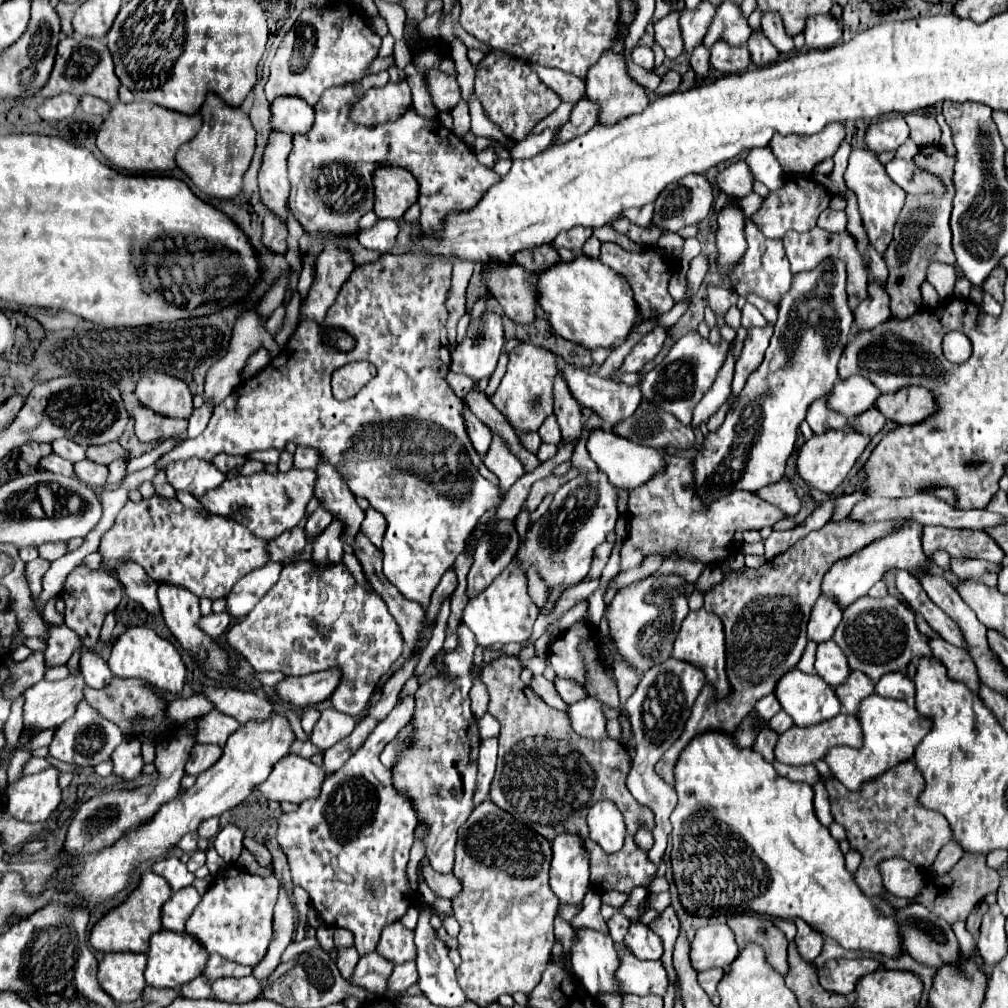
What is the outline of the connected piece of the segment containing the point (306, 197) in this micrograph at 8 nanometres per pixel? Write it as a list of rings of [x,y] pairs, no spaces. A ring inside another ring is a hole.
[[[379,72],[363,78],[361,82],[353,86],[335,86],[327,90],[321,100],[315,104],[315,124],[307,134],[295,134],[293,136],[293,150],[289,154],[289,182],[291,182],[291,196],[289,196],[289,208],[293,210],[295,218],[303,224],[303,228],[311,234],[317,230],[327,230],[335,234],[355,234],[357,232],[357,220],[373,210],[373,186],[371,186],[371,172],[379,166],[403,166],[407,168],[419,182],[420,206],[419,224],[423,228],[423,234],[433,234],[443,228],[443,222],[447,214],[453,212],[465,212],[479,204],[483,194],[499,182],[499,174],[495,174],[491,168],[485,168],[477,162],[475,152],[457,138],[451,130],[447,130],[439,120],[425,120],[421,118],[413,105],[403,118],[397,122],[379,124],[375,128],[355,126],[347,118],[347,110],[353,102],[357,102],[369,88],[387,84],[389,74]]]

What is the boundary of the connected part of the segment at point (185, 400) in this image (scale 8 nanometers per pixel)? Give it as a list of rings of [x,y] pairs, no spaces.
[[[147,374],[135,388],[135,398],[141,406],[167,418],[189,418],[193,412],[193,396],[183,380],[167,374]]]

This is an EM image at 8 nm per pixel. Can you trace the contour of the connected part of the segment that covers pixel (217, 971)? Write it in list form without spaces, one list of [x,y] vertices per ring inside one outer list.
[[[211,956],[201,972],[201,976],[207,980],[207,984],[213,984],[219,978],[229,978],[229,976],[249,976],[253,968],[249,966],[235,966],[233,962],[223,962],[217,956]]]

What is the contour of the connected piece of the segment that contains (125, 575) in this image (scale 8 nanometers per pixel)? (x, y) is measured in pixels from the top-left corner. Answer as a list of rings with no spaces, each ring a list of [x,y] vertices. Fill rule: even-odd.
[[[127,562],[123,568],[117,570],[117,578],[123,584],[125,594],[133,602],[141,604],[143,610],[147,610],[151,614],[161,614],[157,586],[155,586],[155,582],[151,582],[151,578],[147,578],[145,570],[139,564]]]

